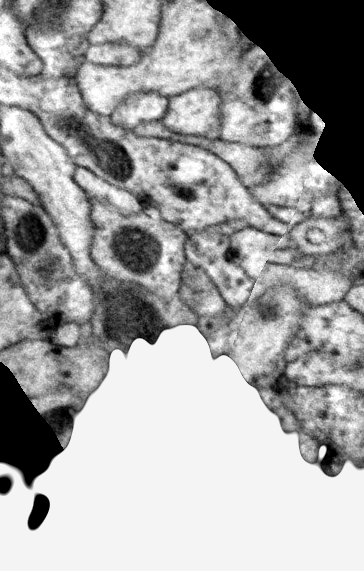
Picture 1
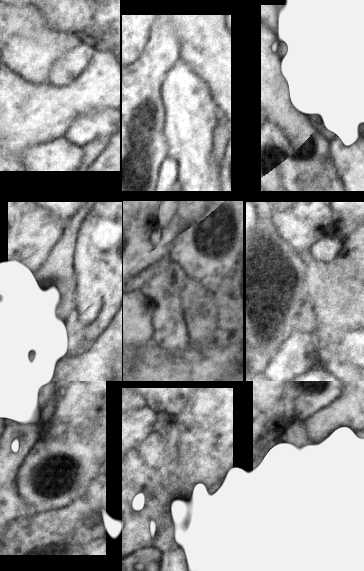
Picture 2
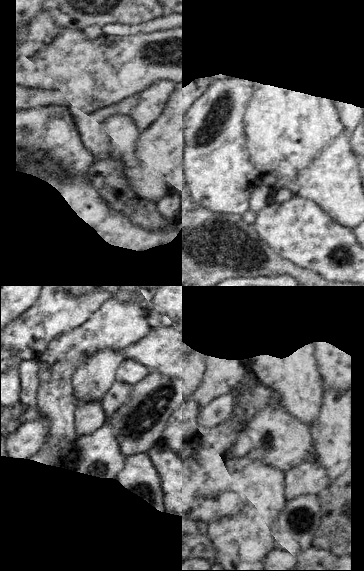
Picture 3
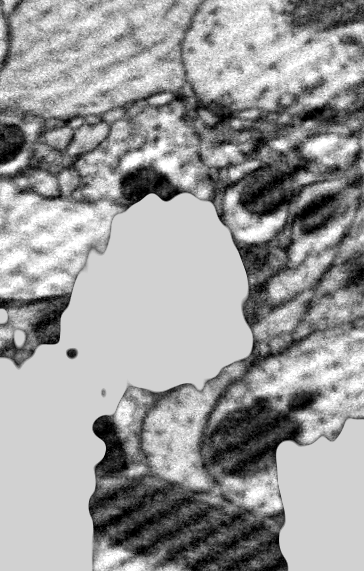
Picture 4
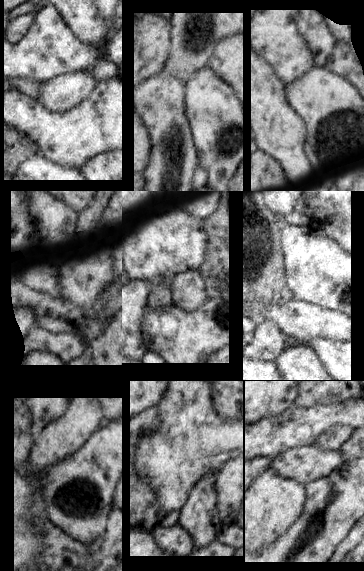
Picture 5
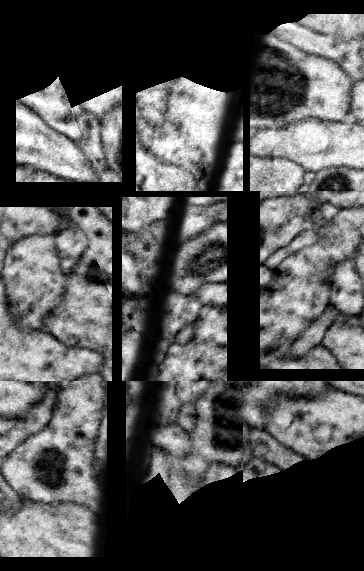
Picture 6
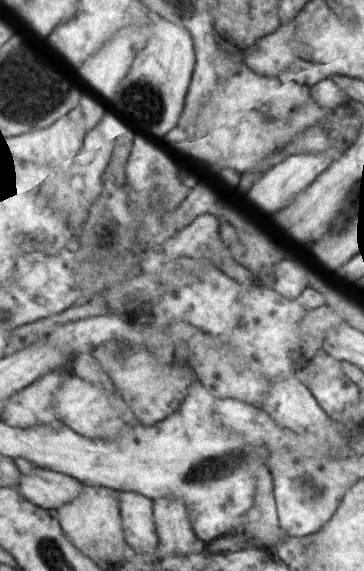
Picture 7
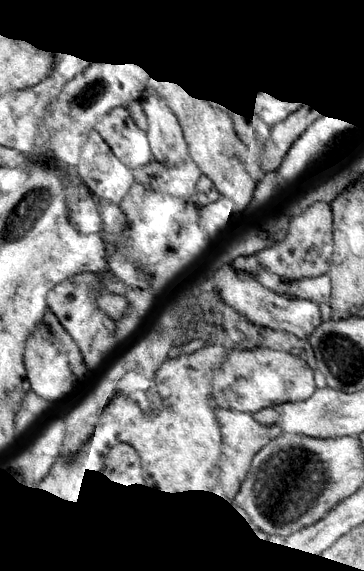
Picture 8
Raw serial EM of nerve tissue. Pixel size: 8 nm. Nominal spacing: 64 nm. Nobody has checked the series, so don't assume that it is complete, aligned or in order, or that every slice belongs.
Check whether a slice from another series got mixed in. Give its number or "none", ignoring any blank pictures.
4

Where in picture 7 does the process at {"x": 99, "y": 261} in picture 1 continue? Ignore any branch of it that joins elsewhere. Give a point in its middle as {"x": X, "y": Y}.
{"x": 149, "y": 174}

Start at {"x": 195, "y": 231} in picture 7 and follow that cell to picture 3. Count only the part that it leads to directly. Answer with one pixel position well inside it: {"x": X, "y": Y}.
{"x": 41, "y": 28}

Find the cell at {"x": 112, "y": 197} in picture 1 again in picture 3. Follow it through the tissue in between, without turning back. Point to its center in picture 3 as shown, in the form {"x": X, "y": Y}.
{"x": 169, "y": 20}

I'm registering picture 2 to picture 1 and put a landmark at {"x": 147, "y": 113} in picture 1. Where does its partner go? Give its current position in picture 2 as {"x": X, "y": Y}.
{"x": 89, "y": 132}

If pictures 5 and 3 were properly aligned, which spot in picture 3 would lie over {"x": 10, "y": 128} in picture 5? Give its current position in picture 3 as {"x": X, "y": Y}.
{"x": 134, "y": 175}

